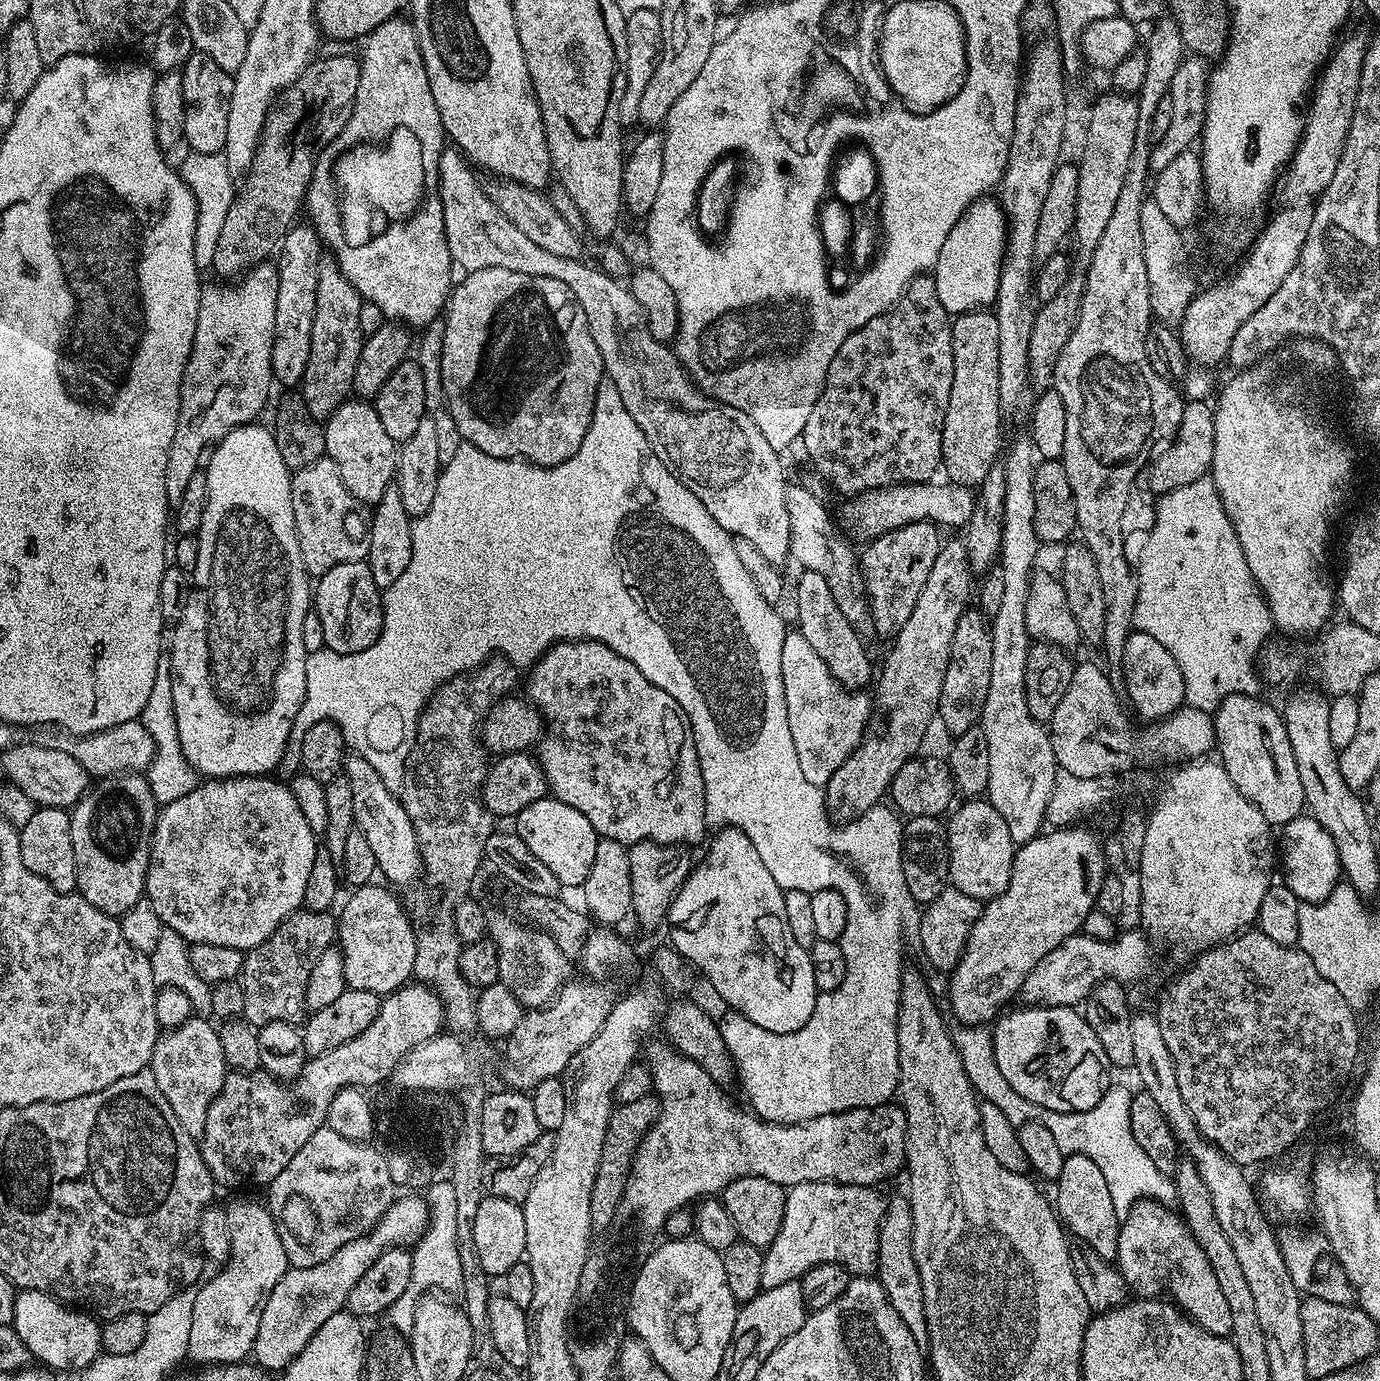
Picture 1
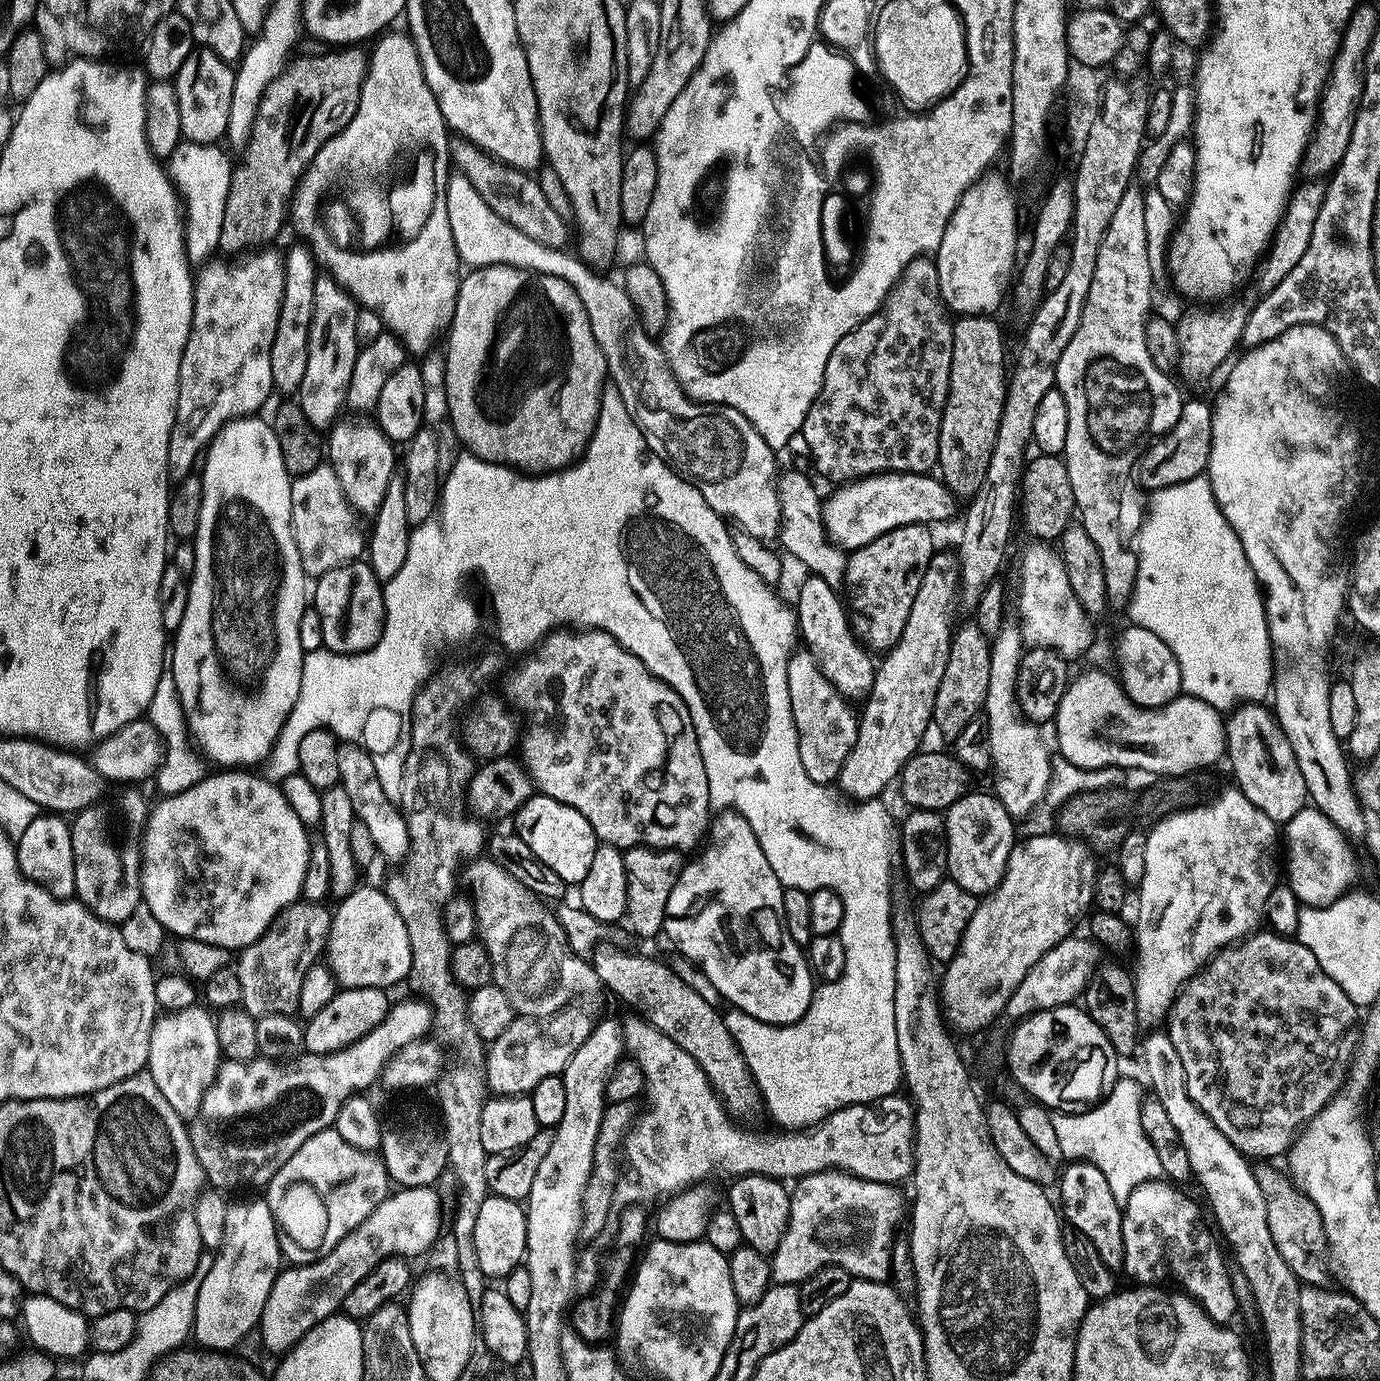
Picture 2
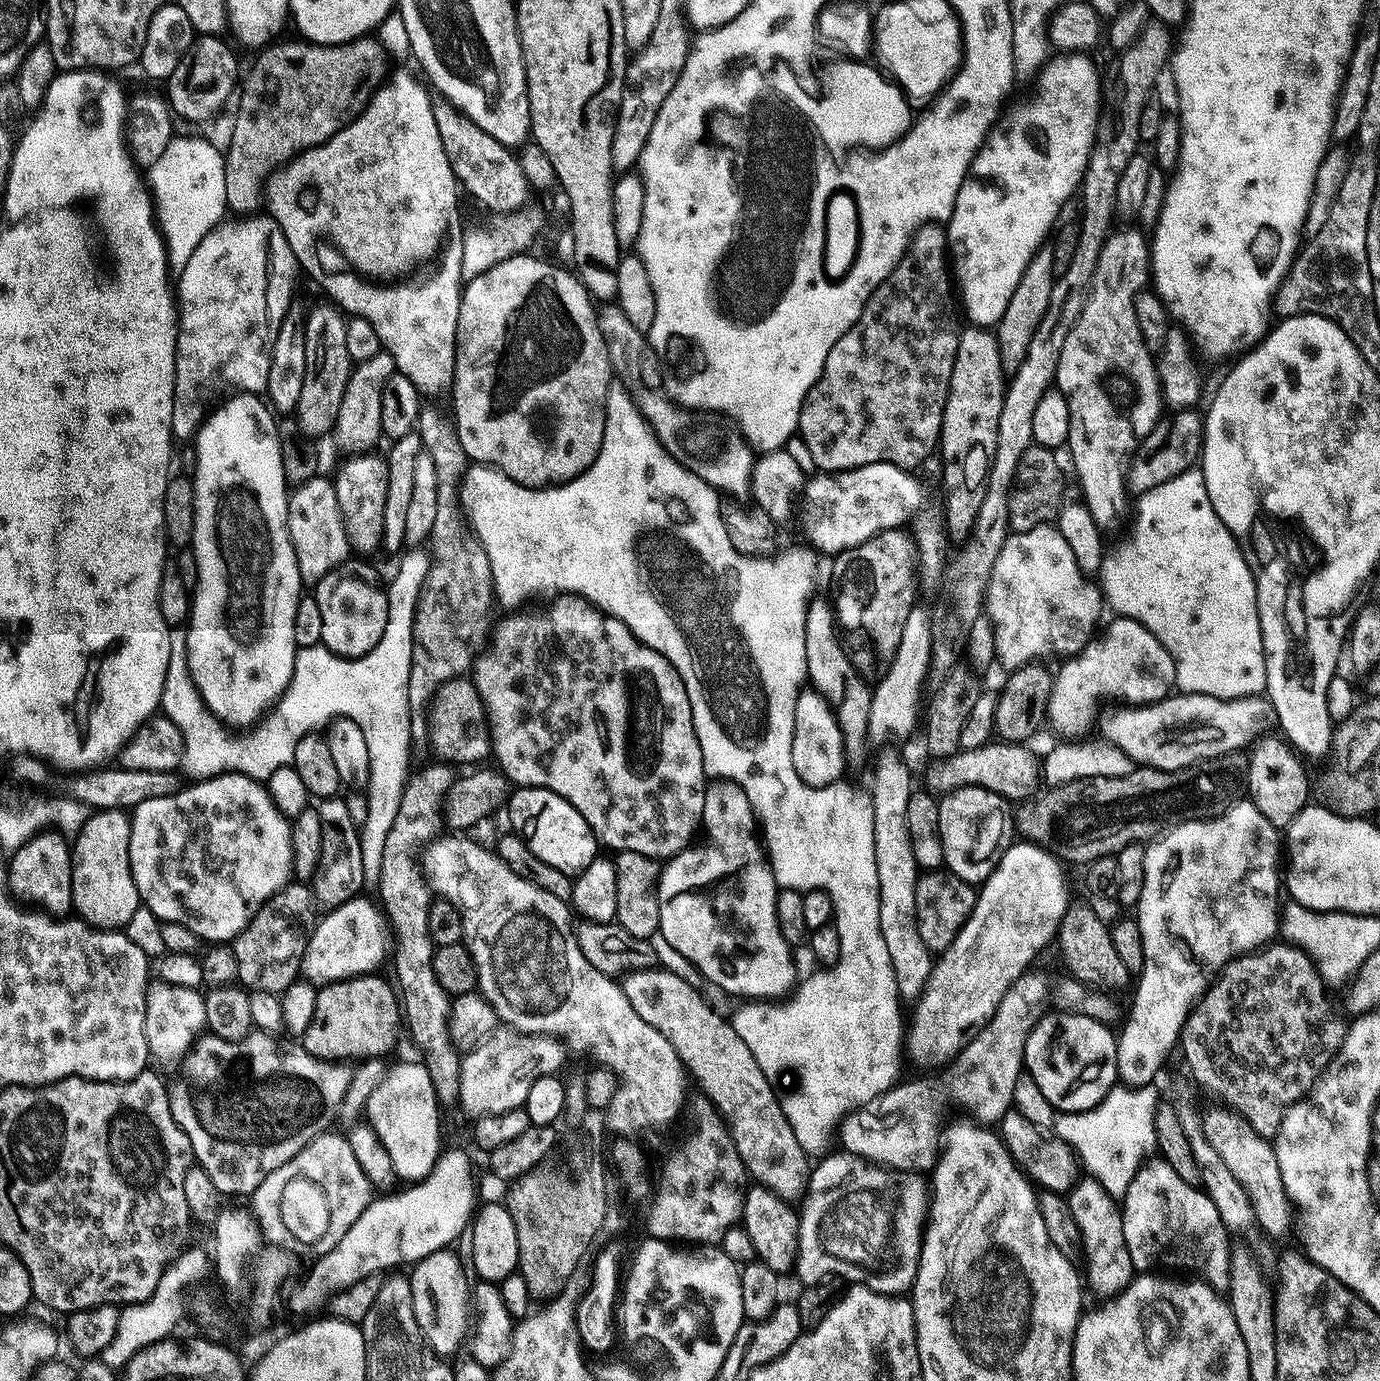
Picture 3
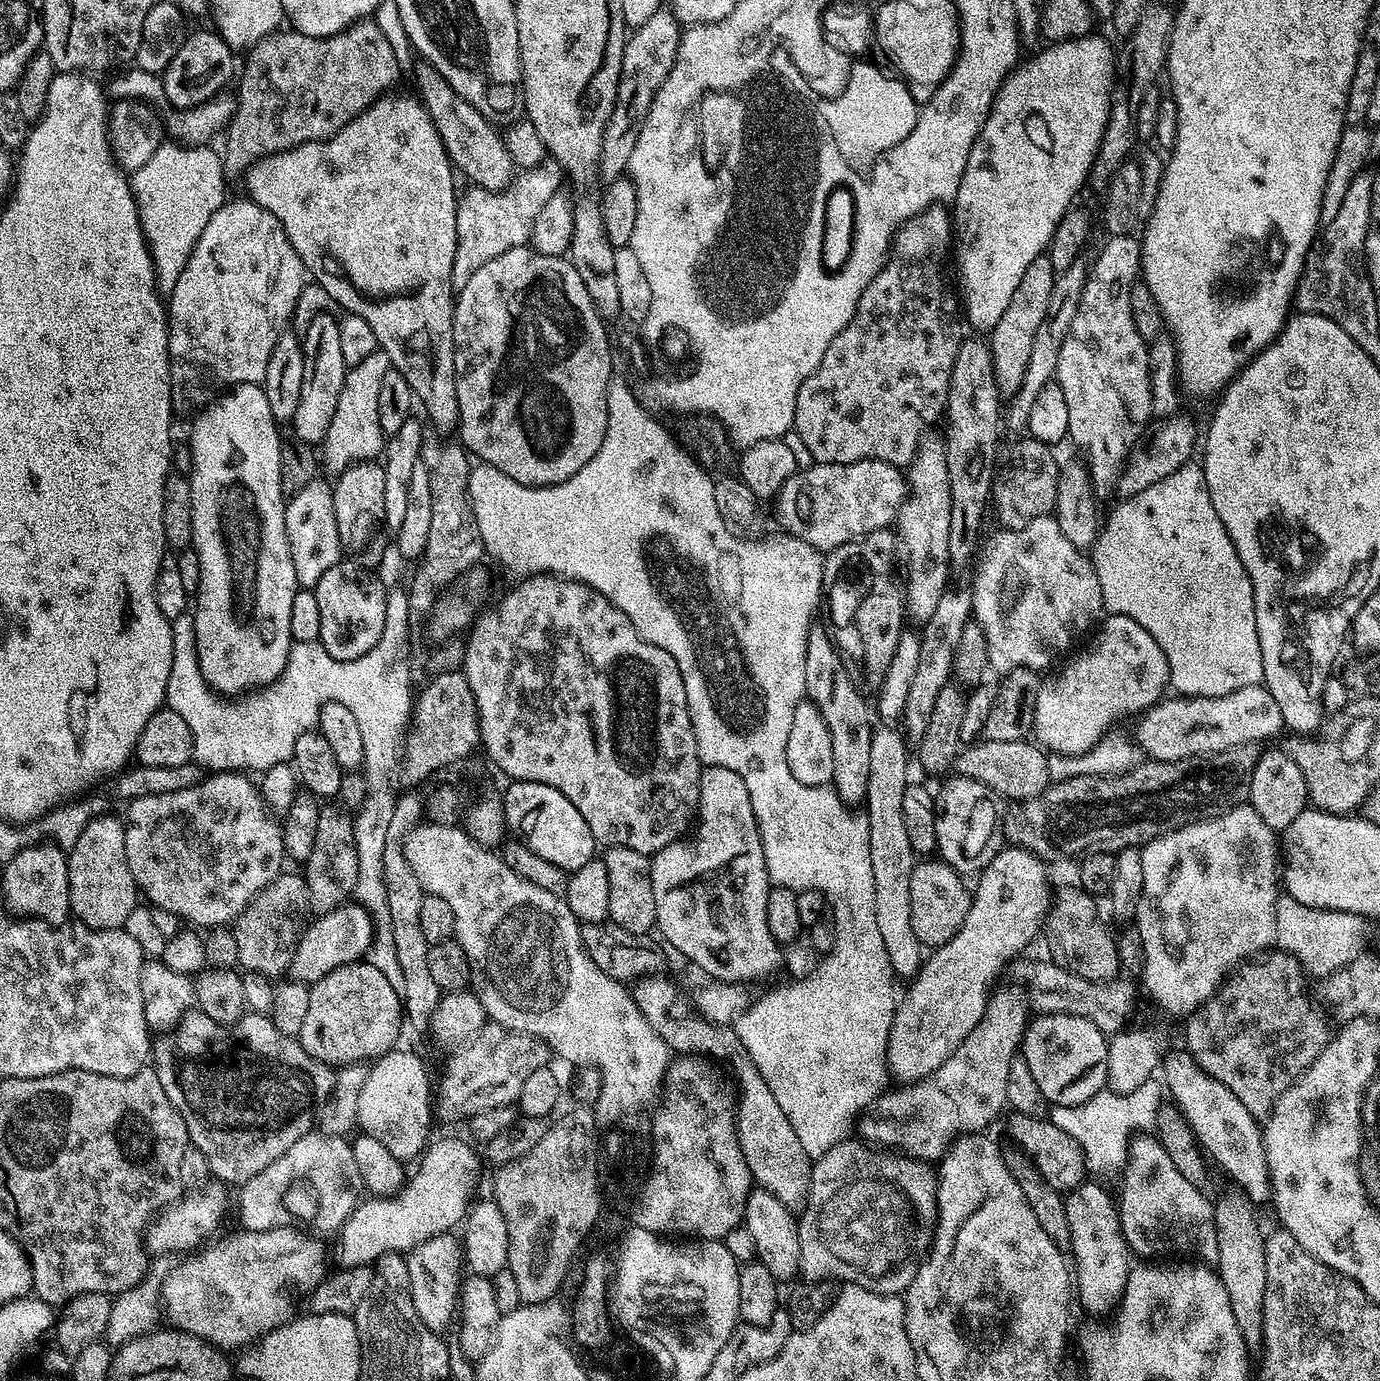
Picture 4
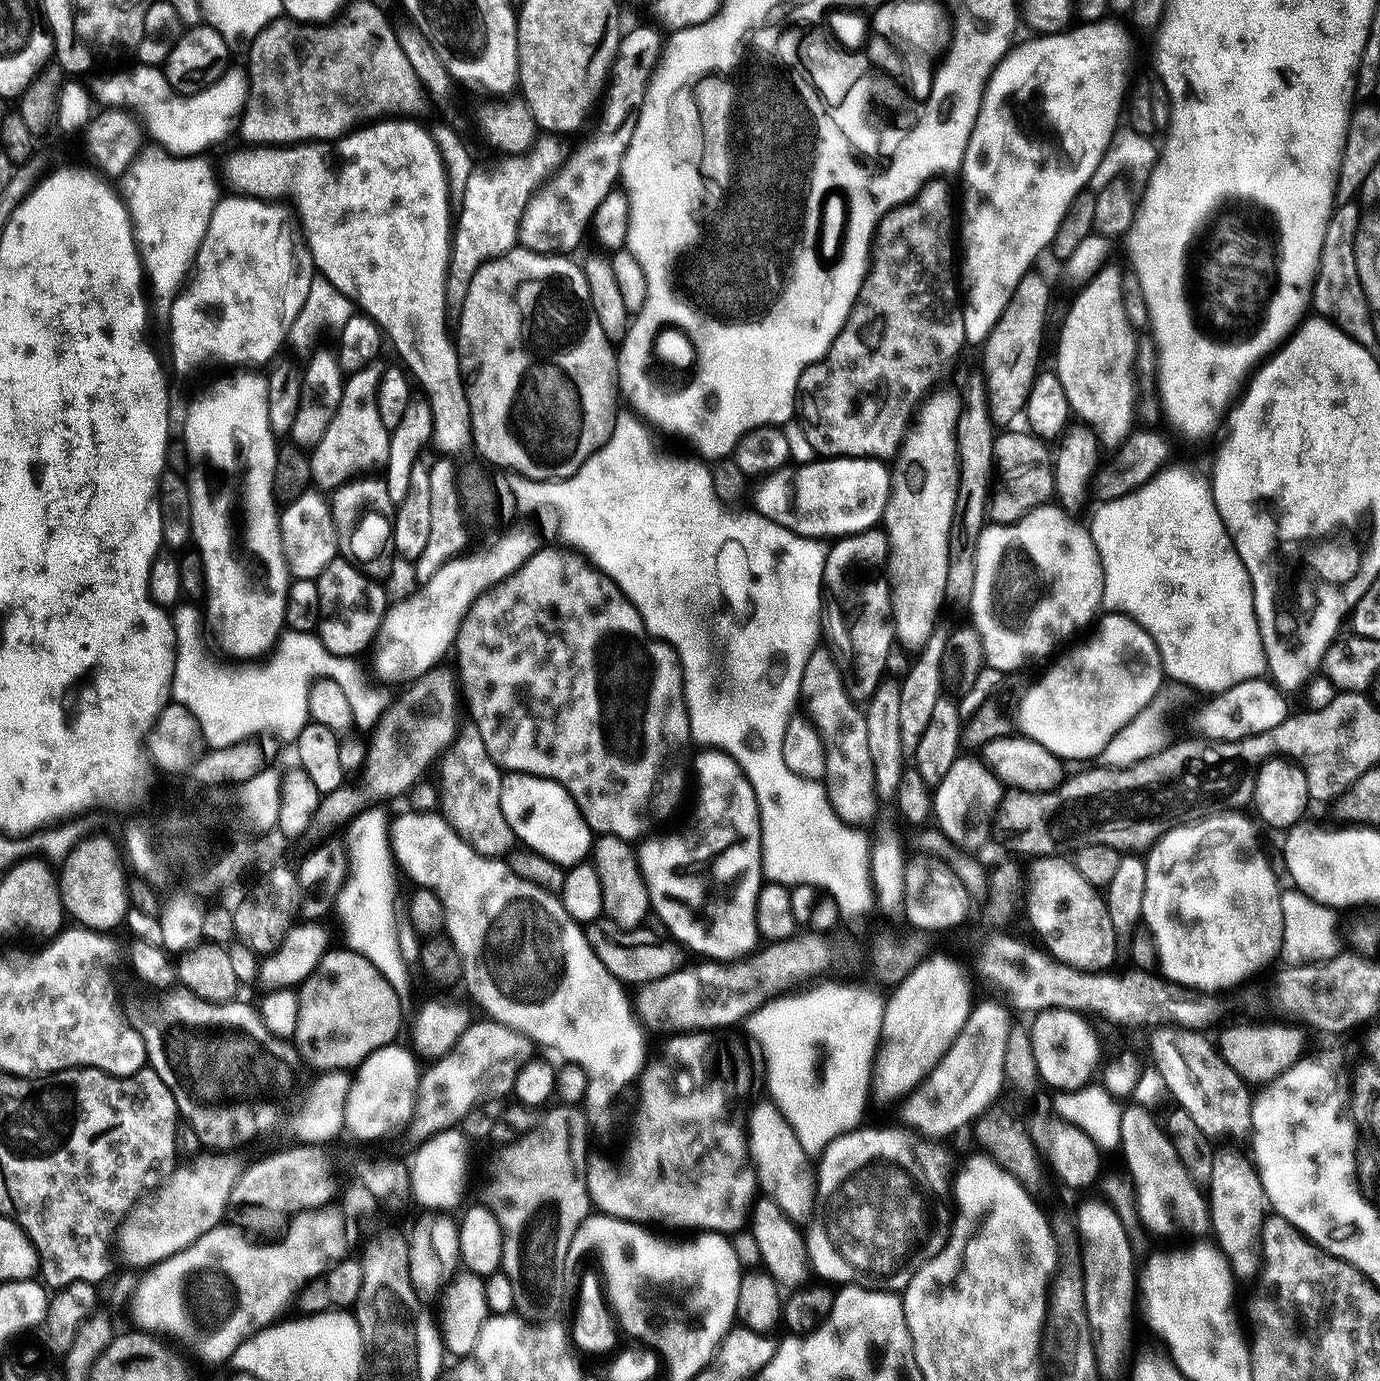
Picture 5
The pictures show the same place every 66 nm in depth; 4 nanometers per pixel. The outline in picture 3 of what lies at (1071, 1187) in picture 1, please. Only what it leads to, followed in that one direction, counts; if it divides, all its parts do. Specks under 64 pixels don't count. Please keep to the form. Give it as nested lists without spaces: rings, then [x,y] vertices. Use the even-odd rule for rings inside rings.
[[[1091,1178],[1077,1179],[1066,1196],[1069,1214],[1077,1223],[1081,1234],[1080,1244],[1084,1248],[1084,1260],[1088,1263],[1088,1276],[1086,1272],[1086,1288],[1089,1293],[1100,1296],[1099,1298],[1115,1298],[1123,1292],[1126,1285],[1134,1278],[1134,1269],[1130,1260],[1130,1253],[1126,1246],[1123,1233],[1123,1218],[1121,1216],[1121,1205],[1109,1192]]]

